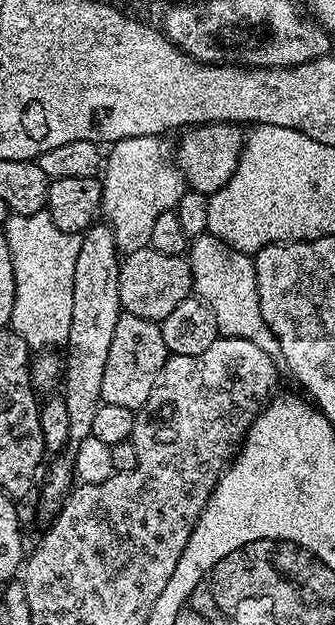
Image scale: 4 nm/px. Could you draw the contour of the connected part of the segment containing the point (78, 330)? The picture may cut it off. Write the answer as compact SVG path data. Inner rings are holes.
M96 222L82 233L82 237L77 263L73 266L73 322L69 322L69 338L65 345L67 360L65 356L61 364L61 395L69 414L69 438L75 446L91 436L93 417L101 402L105 361L109 359L113 330L117 330L121 315L117 290L121 253L112 230L105 222Z

